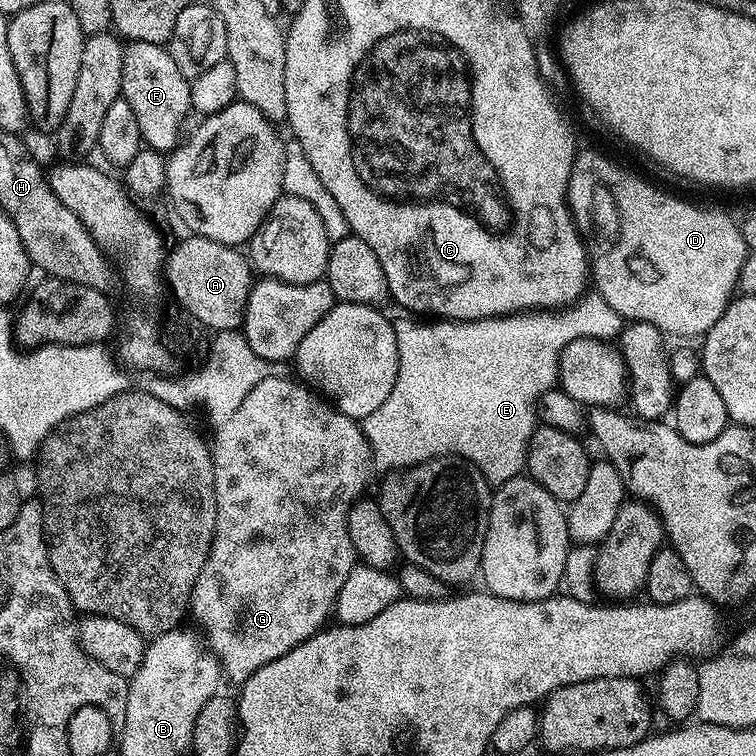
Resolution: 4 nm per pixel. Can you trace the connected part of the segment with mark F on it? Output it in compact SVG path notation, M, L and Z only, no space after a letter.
M137 40L124 44L120 94L134 109L144 144L151 151L168 154L181 143L180 127L193 111L191 86L182 70L178 70L178 62L174 62L165 45Z

